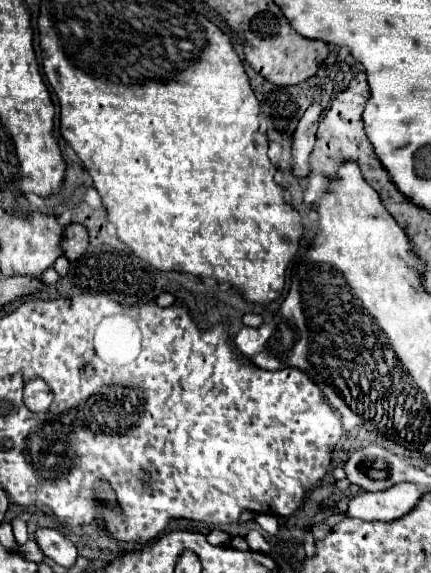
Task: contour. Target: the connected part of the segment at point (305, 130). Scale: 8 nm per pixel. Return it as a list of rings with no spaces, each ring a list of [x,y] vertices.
[[[314,100],[312,106],[300,118],[300,124],[298,124],[296,132],[294,132],[294,142],[292,142],[292,170],[300,178],[308,176],[308,172],[310,172],[310,168],[308,168],[308,156],[310,156],[310,152],[314,148],[316,130],[318,130],[322,112],[324,112],[324,108],[322,108],[320,100]]]

